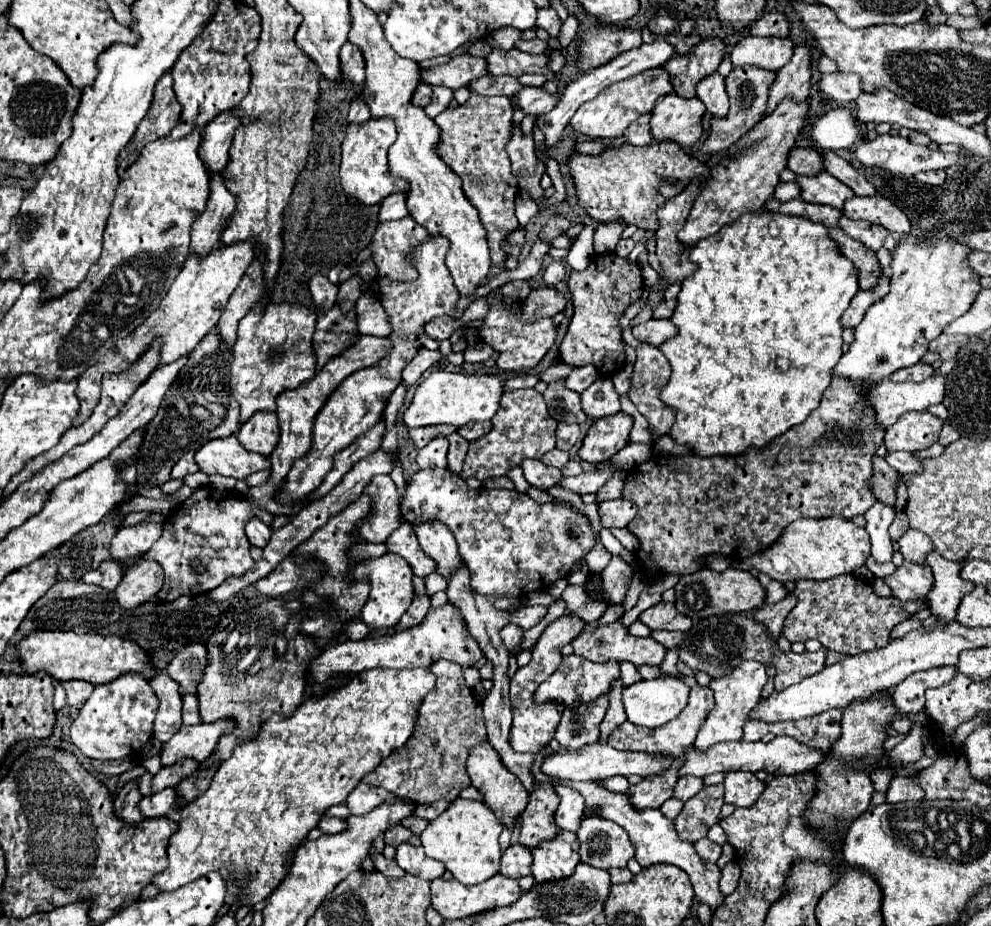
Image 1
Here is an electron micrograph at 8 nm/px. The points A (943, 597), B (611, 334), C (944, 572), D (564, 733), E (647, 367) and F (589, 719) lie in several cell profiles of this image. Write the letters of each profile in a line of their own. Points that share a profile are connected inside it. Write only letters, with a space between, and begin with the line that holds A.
A C
B
D F
E

